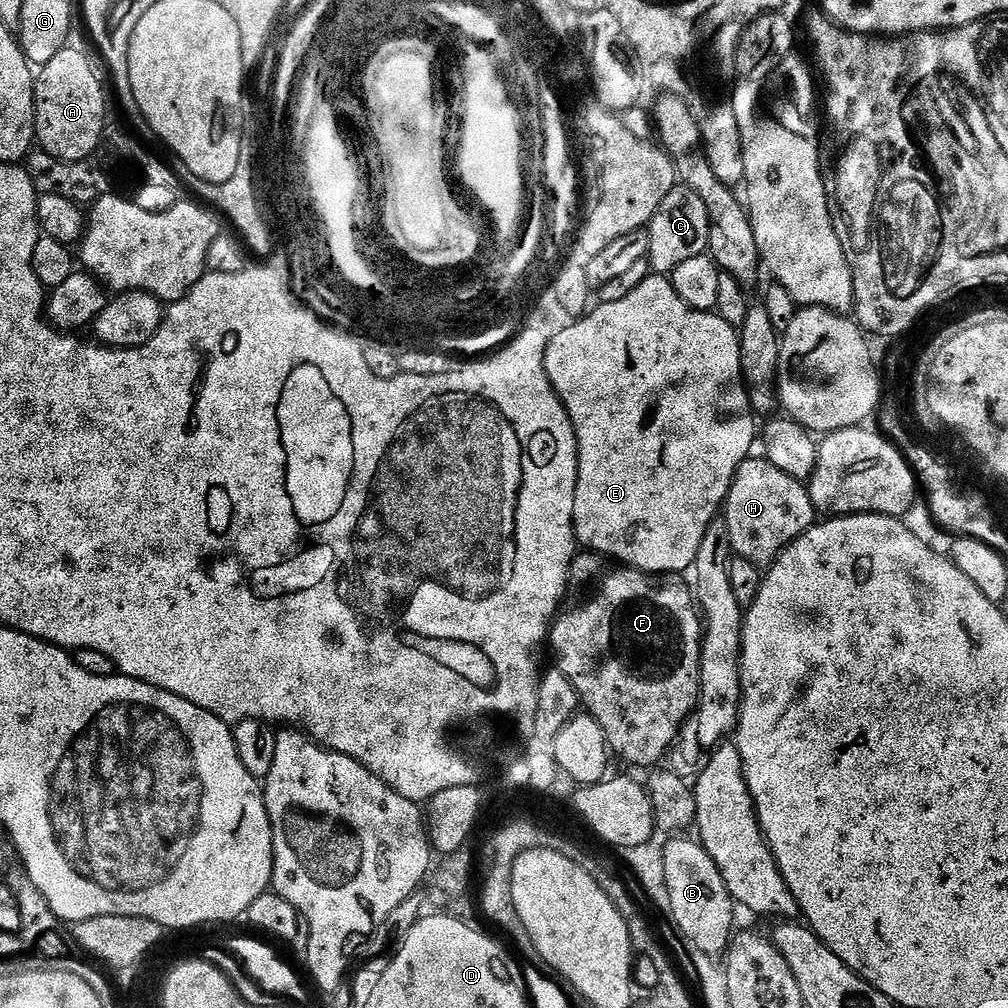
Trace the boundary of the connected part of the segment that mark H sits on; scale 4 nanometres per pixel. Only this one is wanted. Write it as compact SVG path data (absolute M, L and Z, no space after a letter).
M749 458L737 470L722 509L722 518L730 526L730 542L735 555L750 558L761 566L772 561L817 523L818 513L805 481L795 480L767 458Z

